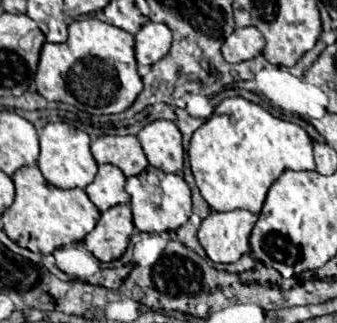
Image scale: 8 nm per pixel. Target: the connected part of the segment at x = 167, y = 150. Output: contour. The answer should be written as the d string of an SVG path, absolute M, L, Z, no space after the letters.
M153 120L139 134L137 140L151 166L163 172L179 172L183 168L181 132L171 120Z

